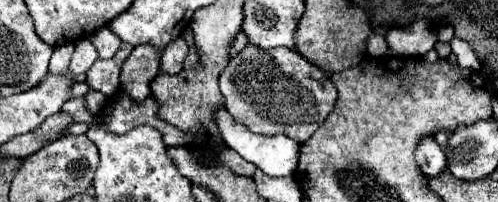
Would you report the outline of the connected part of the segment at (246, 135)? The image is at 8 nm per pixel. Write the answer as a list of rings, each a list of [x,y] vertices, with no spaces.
[[[216,106],[212,120],[222,140],[242,154],[268,176],[288,176],[288,138],[286,136],[262,136],[244,126],[238,126],[226,112],[226,106]]]

